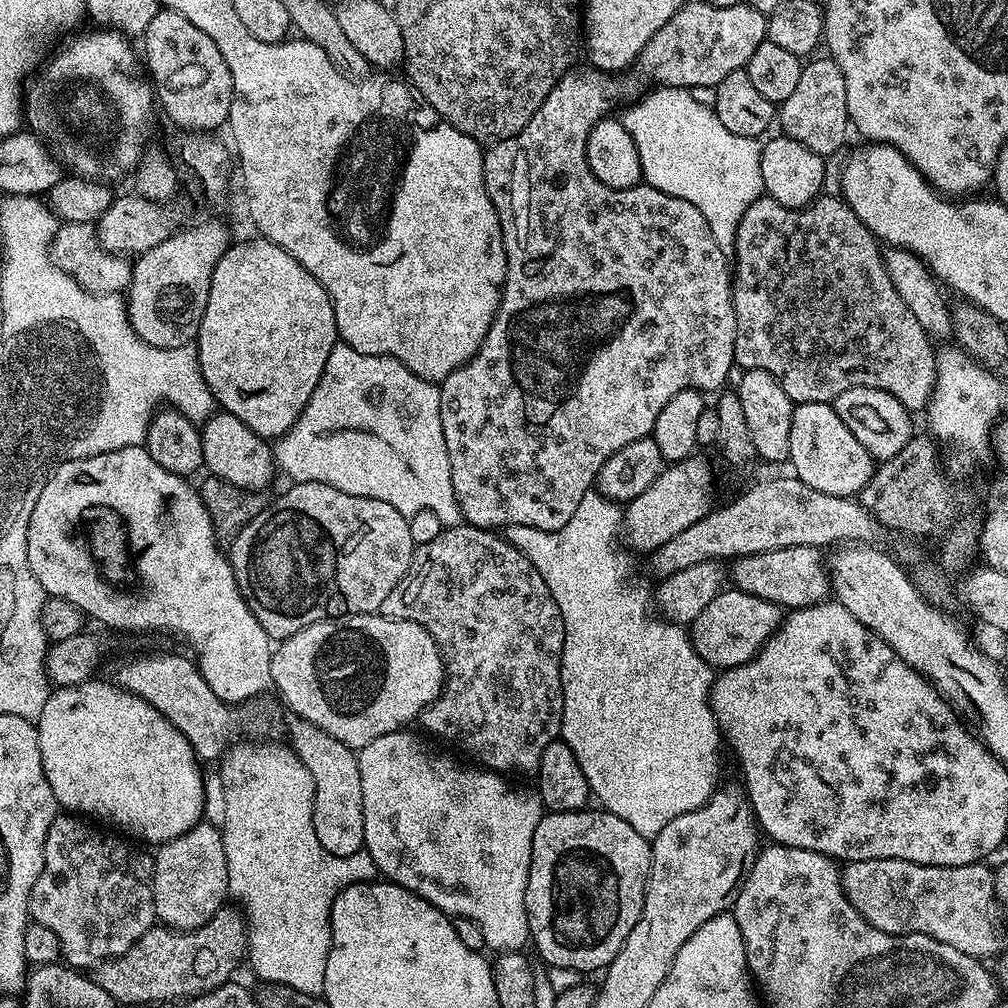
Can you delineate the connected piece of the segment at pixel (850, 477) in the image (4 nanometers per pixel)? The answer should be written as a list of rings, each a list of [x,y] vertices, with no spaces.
[[[831,403],[796,404],[793,407],[788,460],[796,479],[831,496],[855,497],[870,482],[874,471],[874,457],[854,434],[850,434]]]

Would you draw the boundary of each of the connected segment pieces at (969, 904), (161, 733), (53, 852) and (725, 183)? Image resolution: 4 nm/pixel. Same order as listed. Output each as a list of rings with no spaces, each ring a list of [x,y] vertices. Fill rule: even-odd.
[[[854,860],[842,868],[842,883],[848,901],[862,914],[870,926],[895,936],[922,934],[962,950],[962,954],[985,958],[999,957],[1005,951],[1004,932],[1000,929],[1002,909],[996,900],[993,869],[987,863],[967,864],[966,866],[926,866],[905,860]]]
[[[89,678],[79,684],[71,684],[68,688],[56,688],[49,695],[47,702],[44,704],[43,710],[38,713],[38,731],[40,734],[40,753],[42,754],[42,766],[46,770],[46,778],[50,782],[50,790],[54,790],[54,798],[57,805],[61,809],[67,810],[72,814],[79,814],[84,818],[92,818],[88,816],[97,816],[100,820],[109,820],[112,824],[117,824],[121,828],[121,833],[127,834],[129,837],[137,836],[140,840],[145,840],[151,846],[159,846],[170,842],[174,838],[178,838],[182,834],[186,834],[186,830],[190,830],[194,825],[201,823],[204,815],[204,776],[200,767],[201,761],[196,755],[196,751],[190,746],[190,742],[171,724],[165,716],[158,710],[154,710],[154,706],[150,706],[140,696],[131,697],[132,703],[132,756],[128,753],[128,712],[124,709],[124,700],[129,699],[128,691],[124,688],[117,688],[115,683],[108,682],[103,684],[97,678]]]
[[[72,814],[57,815],[56,821],[50,826],[50,830],[46,834],[42,874],[38,878],[38,882],[34,882],[32,892],[28,896],[28,910],[31,919],[42,926],[50,926],[50,930],[54,930],[54,934],[58,934],[61,957],[77,970],[88,970],[99,964],[101,960],[110,960],[114,956],[124,956],[126,950],[130,950],[130,946],[134,946],[138,942],[138,938],[142,938],[142,934],[146,934],[146,930],[153,927],[156,920],[156,911],[152,905],[151,867],[136,868],[136,856],[132,853],[131,846],[127,844],[127,842],[129,843],[127,839],[121,838],[119,835],[116,835],[117,837],[111,836],[108,832],[99,832],[98,829],[91,828],[88,824],[91,823],[85,822],[83,819],[77,818]]]
[[[653,87],[649,96],[644,96],[633,108],[628,108],[622,115],[622,122],[634,138],[634,146],[638,146],[640,171],[647,187],[656,188],[659,192],[670,194],[674,198],[682,198],[690,202],[690,206],[698,206],[702,210],[702,218],[706,218],[706,226],[710,226],[710,234],[714,234],[714,242],[729,258],[736,255],[736,235],[738,222],[742,222],[742,214],[764,192],[762,182],[761,141],[754,136],[730,134],[722,122],[718,122],[715,111],[695,100],[693,93],[686,88]]]

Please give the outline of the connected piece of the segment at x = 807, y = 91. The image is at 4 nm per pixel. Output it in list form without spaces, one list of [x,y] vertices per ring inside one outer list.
[[[823,58],[824,60],[809,59],[801,67],[798,86],[786,98],[778,108],[778,124],[781,124],[783,135],[802,142],[810,150],[814,150],[819,156],[831,157],[831,152],[836,152],[844,144],[844,139],[850,133],[850,121],[848,119],[848,107],[846,106],[846,78],[842,78],[842,70],[837,66],[835,60]]]

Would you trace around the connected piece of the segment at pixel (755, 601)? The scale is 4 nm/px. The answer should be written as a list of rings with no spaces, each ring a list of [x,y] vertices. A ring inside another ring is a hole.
[[[722,590],[690,625],[694,650],[714,670],[737,668],[753,660],[782,623],[782,608],[761,596]]]

